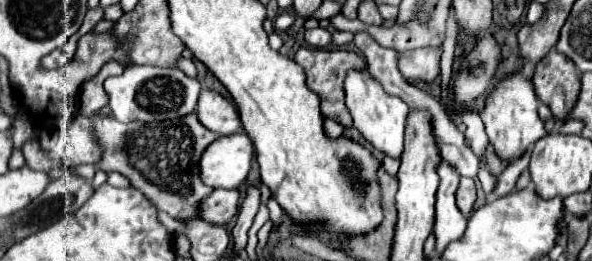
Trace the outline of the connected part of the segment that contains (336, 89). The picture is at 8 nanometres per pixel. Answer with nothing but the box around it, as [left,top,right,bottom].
[294,48,366,128]

